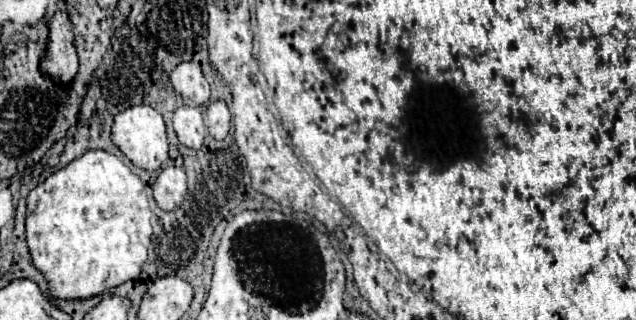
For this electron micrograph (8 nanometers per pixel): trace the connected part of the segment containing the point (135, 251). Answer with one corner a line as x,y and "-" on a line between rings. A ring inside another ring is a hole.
88,150
84,156
72,160
66,168
54,172
30,190
26,204
26,242
30,256
34,266
46,278
54,298
92,298
140,276
152,236
152,212
142,180
120,158
104,150

